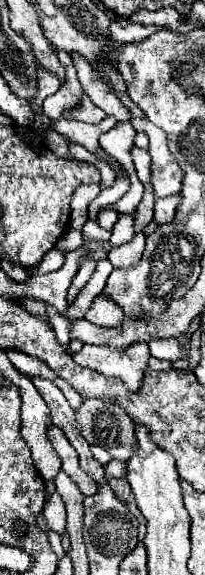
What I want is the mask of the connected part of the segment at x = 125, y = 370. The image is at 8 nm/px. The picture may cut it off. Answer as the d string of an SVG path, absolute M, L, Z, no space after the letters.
M136 342L134 346L128 346L124 350L114 350L112 346L84 344L80 352L72 354L72 358L84 368L96 370L104 376L122 378L128 390L138 390L142 376L148 370L150 352L146 342Z

